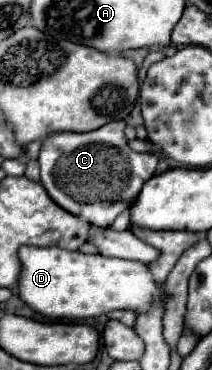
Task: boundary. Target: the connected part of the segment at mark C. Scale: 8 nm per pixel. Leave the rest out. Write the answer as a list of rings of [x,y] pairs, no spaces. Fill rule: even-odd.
[[[111,121],[91,133],[53,133],[43,139],[41,185],[59,207],[95,227],[109,227],[129,205],[127,201],[135,199],[143,183],[155,175],[157,157],[131,151],[123,131],[125,121]]]

